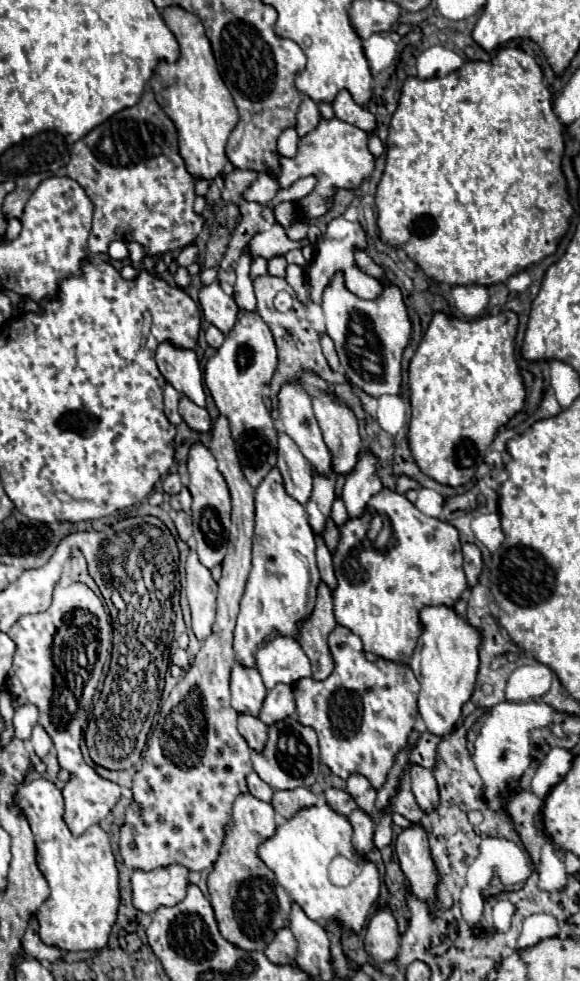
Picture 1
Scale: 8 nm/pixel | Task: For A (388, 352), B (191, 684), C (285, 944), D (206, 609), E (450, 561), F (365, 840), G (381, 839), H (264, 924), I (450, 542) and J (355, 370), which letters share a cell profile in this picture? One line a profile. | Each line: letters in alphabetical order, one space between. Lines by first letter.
A J
B
C
D
E I
F
G
H

